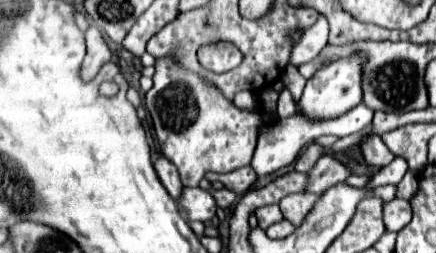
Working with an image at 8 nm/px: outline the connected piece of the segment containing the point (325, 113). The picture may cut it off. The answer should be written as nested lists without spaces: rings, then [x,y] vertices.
[[[350,57],[344,61],[336,61],[332,65],[326,65],[326,69],[318,69],[314,73],[314,77],[308,79],[304,93],[298,101],[298,113],[306,119],[332,119],[332,117],[340,117],[344,113],[348,113],[350,109],[354,109],[360,99],[362,99],[362,89],[360,89],[360,63],[362,57]]]

